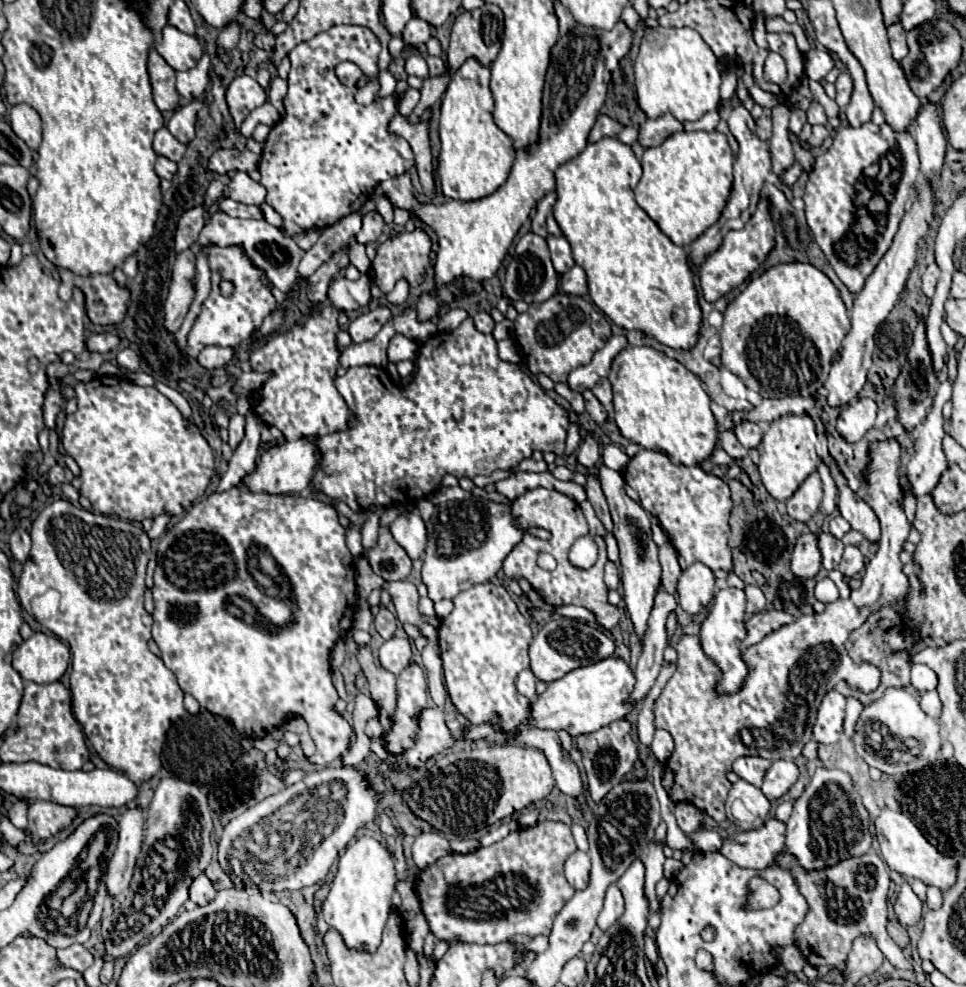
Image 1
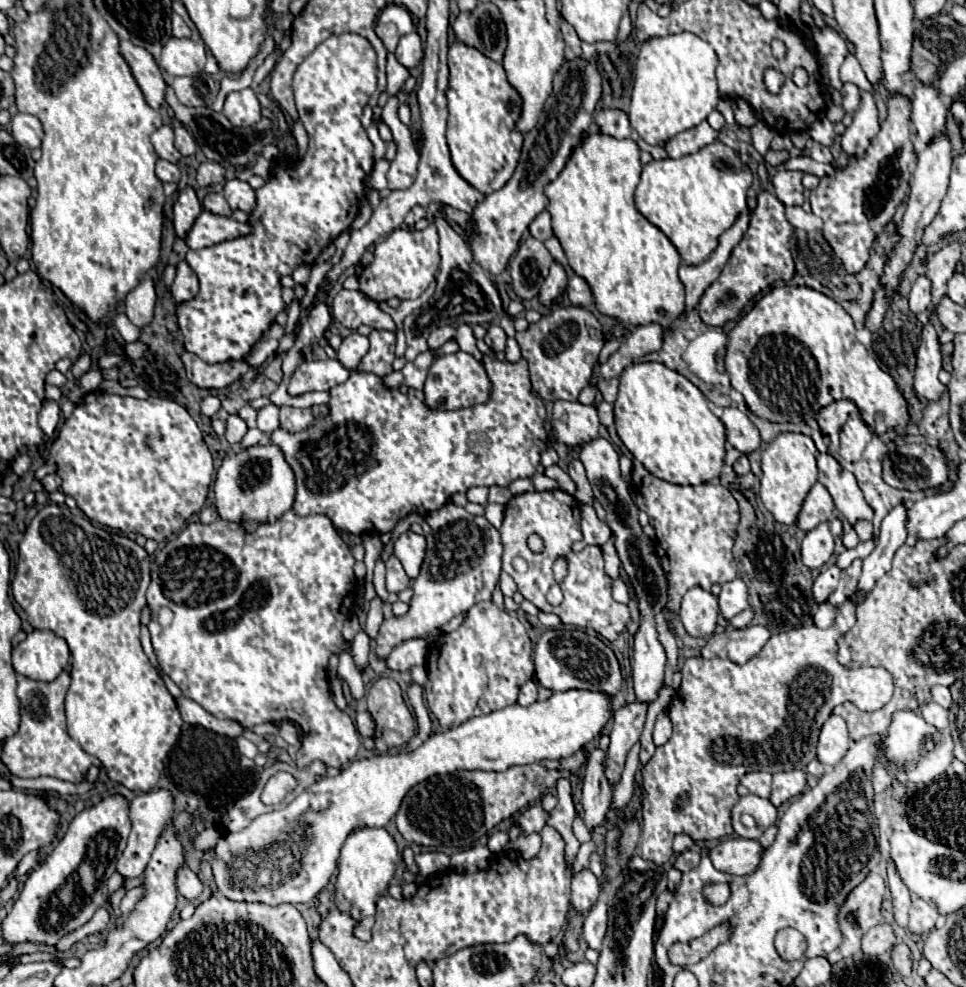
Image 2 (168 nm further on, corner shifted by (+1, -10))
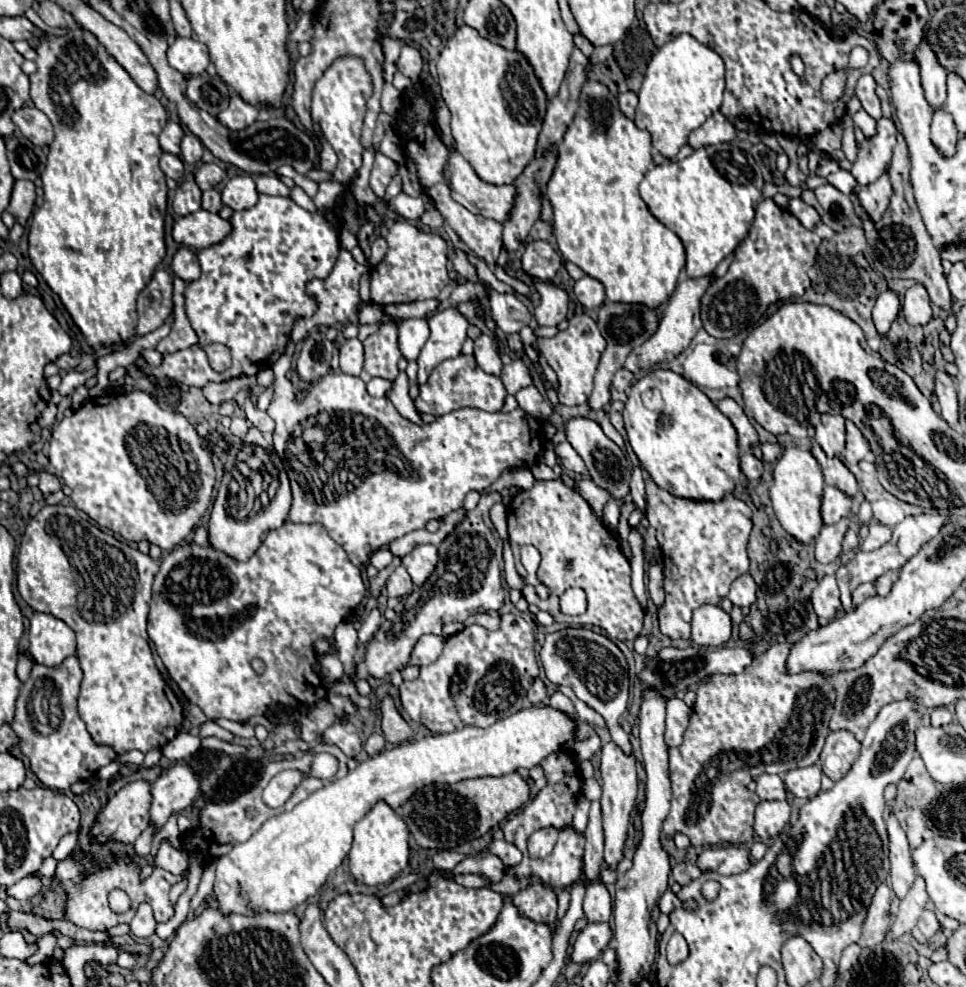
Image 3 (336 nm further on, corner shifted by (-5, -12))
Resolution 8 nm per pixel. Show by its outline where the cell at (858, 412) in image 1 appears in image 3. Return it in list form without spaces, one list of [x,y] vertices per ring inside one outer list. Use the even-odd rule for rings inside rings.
[[[847,420],[847,448],[845,448],[845,458],[849,462],[859,462],[863,460],[863,456],[869,452],[869,444],[865,440],[865,436],[859,432],[859,428]]]

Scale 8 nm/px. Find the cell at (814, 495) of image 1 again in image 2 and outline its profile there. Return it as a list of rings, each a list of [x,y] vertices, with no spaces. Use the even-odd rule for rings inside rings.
[[[817,482],[809,490],[809,494],[807,494],[805,502],[803,502],[797,526],[803,528],[803,530],[813,530],[817,524],[827,522],[831,518],[833,508],[835,508],[835,504],[831,500],[831,494],[825,490],[825,486],[821,486]]]

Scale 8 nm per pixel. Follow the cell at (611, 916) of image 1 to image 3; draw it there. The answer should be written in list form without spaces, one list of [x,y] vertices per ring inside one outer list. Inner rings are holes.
[[[589,922],[575,938],[571,960],[583,964],[583,962],[591,962],[599,958],[601,952],[609,948],[611,938],[613,938],[613,932],[607,922],[599,922],[599,924]]]

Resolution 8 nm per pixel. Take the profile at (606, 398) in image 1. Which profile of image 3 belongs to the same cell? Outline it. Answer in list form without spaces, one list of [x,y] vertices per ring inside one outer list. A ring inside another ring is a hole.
[[[627,370],[615,372],[615,376],[613,376],[613,388],[617,392],[625,392],[625,388],[631,386],[631,384],[633,384],[633,374],[631,372],[627,372]]]

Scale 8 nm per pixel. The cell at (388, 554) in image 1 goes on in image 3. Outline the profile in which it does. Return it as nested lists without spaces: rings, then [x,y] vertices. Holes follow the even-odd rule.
[[[397,566],[389,580],[387,580],[387,594],[389,598],[403,598],[403,596],[409,596],[413,590],[413,582],[411,582],[411,576],[407,574],[405,566]]]

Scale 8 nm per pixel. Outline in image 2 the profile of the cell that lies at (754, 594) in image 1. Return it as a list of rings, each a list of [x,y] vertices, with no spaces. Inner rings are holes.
[[[747,608],[747,610],[743,610],[741,614],[737,614],[737,616],[731,618],[731,626],[733,626],[733,628],[745,628],[745,626],[751,624],[751,620],[753,620],[753,610]]]

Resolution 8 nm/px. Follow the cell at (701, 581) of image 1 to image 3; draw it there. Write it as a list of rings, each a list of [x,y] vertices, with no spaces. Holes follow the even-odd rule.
[[[703,604],[693,612],[691,640],[699,646],[721,646],[731,636],[729,614],[715,604]]]

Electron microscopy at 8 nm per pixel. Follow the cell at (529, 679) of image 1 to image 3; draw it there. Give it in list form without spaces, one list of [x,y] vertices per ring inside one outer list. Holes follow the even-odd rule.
[[[539,678],[533,682],[531,690],[527,692],[527,700],[529,700],[531,704],[543,704],[543,702],[547,700],[547,690],[545,690],[545,684],[543,684]]]

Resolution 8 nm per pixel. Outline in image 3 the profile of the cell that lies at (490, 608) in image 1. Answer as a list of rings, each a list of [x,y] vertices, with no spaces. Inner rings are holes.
[[[503,614],[497,630],[467,626],[459,634],[449,636],[445,640],[441,656],[433,664],[421,666],[417,680],[403,682],[399,686],[401,704],[413,720],[421,722],[433,732],[455,732],[467,724],[487,728],[501,716],[513,714],[523,708],[525,694],[537,674],[539,666],[535,658],[533,628],[521,616]],[[499,664],[507,666],[509,678],[501,678],[501,668],[497,668]],[[493,672],[497,672],[497,676],[491,676]],[[495,688],[503,688],[503,692],[497,692]]]

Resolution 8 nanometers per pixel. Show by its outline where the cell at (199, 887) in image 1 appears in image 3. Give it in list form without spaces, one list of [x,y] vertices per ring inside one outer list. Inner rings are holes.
[[[167,842],[161,844],[159,854],[155,858],[155,866],[161,866],[167,872],[173,872],[177,876],[185,876],[187,872],[187,854],[171,848]]]

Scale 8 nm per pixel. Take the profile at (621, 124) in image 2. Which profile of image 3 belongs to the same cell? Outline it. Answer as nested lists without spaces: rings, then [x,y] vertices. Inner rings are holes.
[[[633,92],[619,94],[619,110],[621,110],[629,120],[635,118],[635,108],[637,108],[637,96],[635,96]]]

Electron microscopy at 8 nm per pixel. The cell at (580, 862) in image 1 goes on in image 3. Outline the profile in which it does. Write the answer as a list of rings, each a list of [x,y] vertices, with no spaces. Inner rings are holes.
[[[601,882],[587,884],[583,910],[589,922],[607,922],[611,918],[611,896],[605,884]]]

